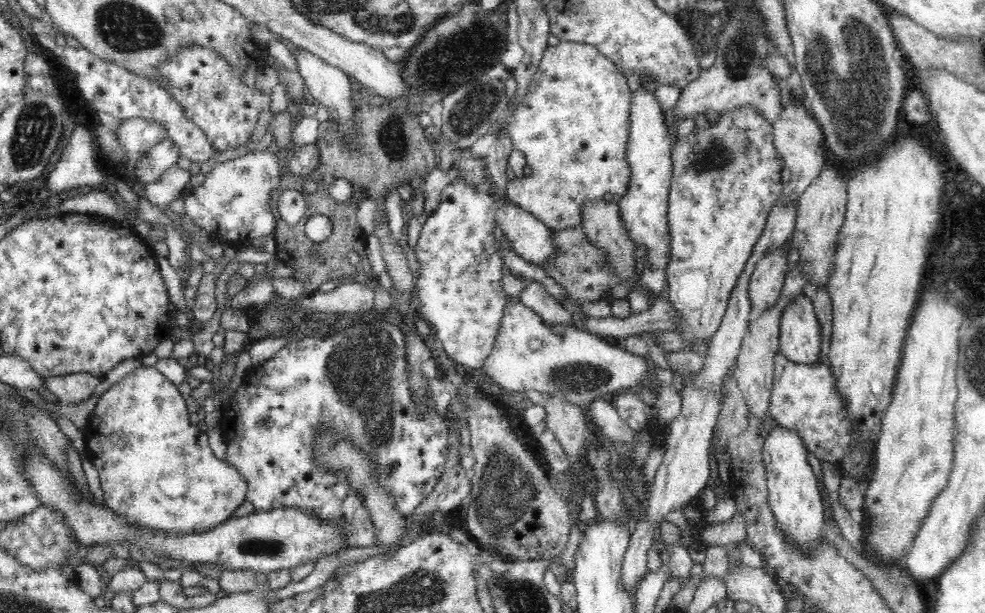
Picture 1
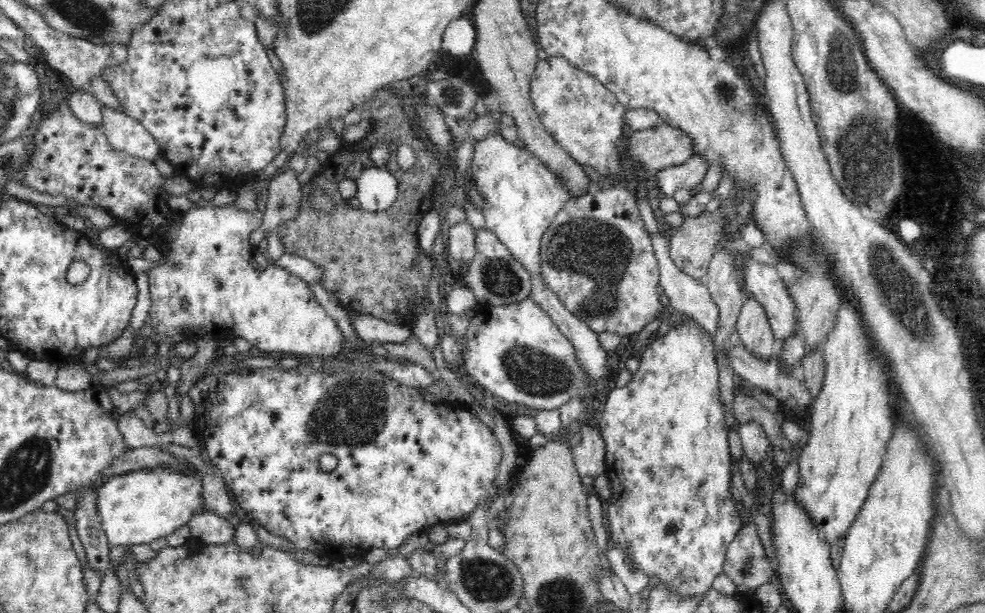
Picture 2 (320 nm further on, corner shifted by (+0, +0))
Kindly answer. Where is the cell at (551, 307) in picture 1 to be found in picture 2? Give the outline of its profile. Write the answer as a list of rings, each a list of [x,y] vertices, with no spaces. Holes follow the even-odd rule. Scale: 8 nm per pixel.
[[[482,228],[476,230],[476,235],[478,235],[476,238],[478,256],[468,265],[466,274],[463,274],[463,281],[474,290],[477,304],[483,308],[492,308],[525,302],[532,290],[528,271],[514,259],[513,254],[493,232]]]

